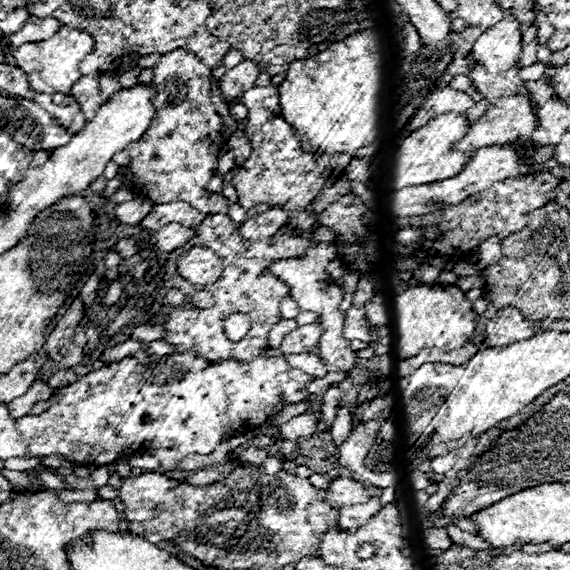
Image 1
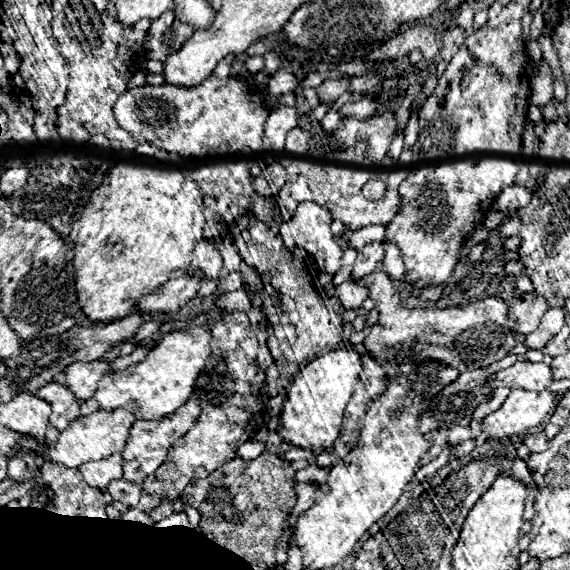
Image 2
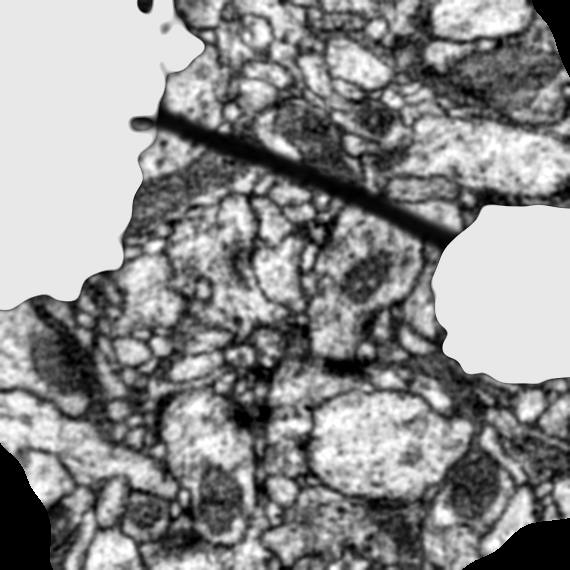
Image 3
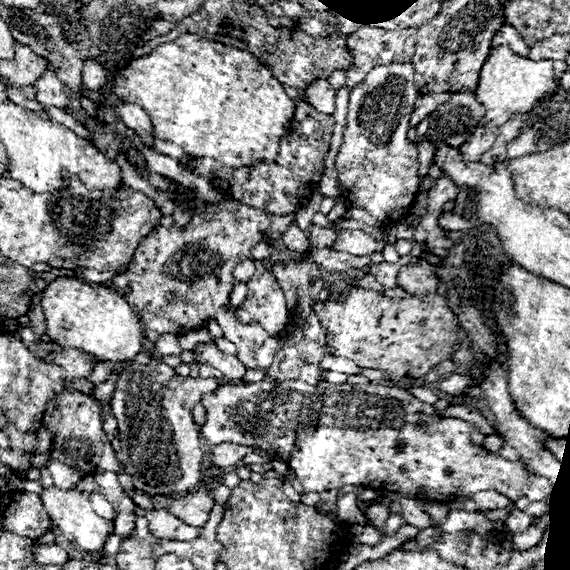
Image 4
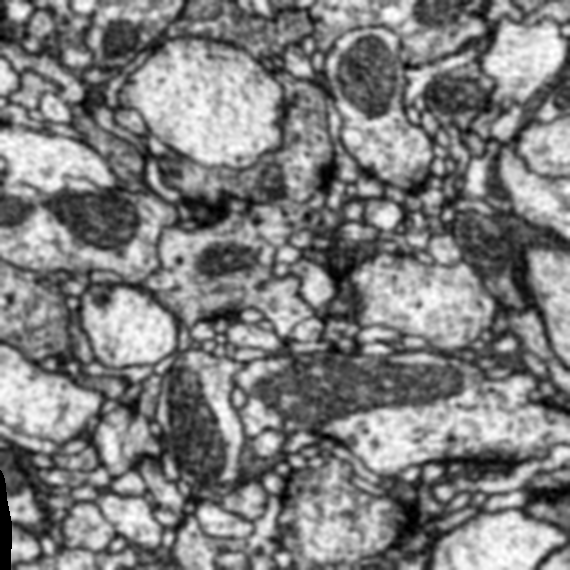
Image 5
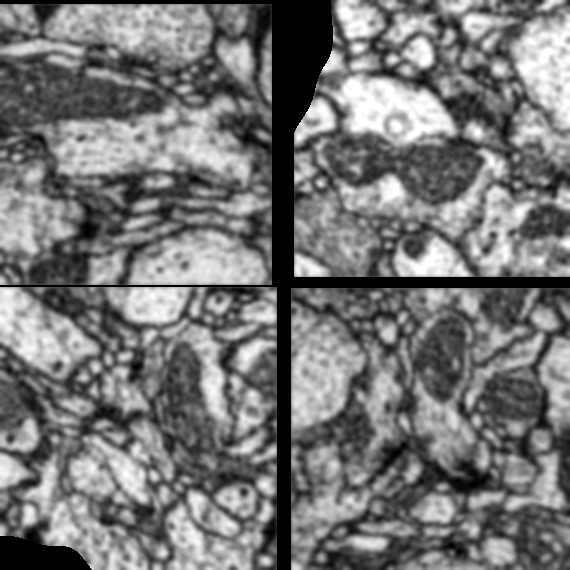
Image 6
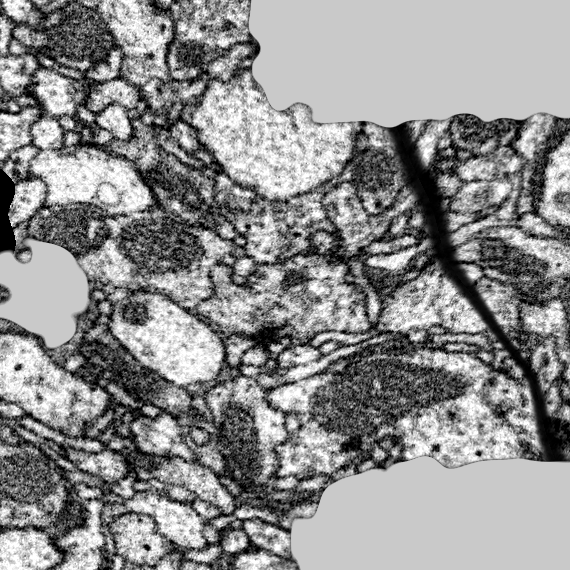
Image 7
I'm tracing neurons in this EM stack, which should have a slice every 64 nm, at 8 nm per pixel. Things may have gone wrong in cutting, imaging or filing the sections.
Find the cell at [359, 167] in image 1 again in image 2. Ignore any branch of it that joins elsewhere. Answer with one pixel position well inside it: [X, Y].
[231, 259]

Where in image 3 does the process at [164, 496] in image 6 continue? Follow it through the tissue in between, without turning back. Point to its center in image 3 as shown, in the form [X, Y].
[347, 89]

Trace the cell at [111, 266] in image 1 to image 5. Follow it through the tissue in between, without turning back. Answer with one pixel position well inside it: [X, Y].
[445, 249]

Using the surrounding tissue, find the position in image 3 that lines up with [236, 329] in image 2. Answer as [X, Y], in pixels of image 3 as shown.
[416, 315]

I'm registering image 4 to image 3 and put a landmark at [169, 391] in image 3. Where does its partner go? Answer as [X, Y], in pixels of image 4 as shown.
[395, 229]

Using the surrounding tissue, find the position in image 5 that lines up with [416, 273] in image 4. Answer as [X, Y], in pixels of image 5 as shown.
[444, 243]

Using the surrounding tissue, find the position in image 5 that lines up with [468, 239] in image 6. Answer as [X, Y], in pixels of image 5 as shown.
[153, 281]

